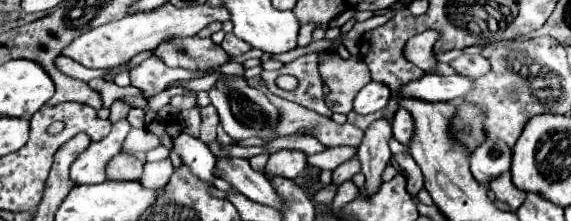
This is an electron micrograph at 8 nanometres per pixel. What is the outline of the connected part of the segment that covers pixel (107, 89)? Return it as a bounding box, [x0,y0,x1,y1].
[88,78,144,108]

